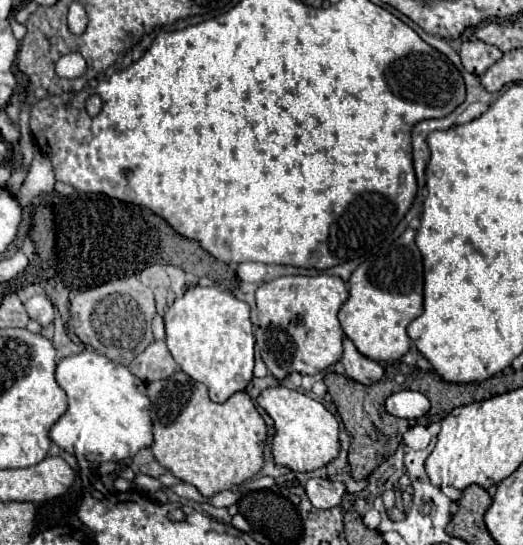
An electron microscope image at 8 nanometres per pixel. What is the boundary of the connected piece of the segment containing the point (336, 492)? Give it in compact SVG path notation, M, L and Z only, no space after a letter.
M309 479L305 483L305 491L313 507L317 509L331 509L337 507L345 495L345 485L339 481L329 479Z

